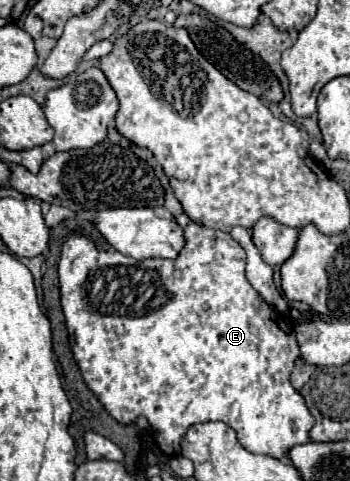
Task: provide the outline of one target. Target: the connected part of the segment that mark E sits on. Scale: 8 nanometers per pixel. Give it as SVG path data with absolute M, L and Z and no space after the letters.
M198 224L186 226L186 246L176 260L164 260L164 258L134 260L130 256L118 254L118 250L98 250L94 240L84 234L72 234L62 244L62 256L60 256L60 264L58 264L62 310L64 310L66 328L68 328L68 336L70 336L70 348L72 348L74 360L78 362L78 366L82 370L82 378L86 380L88 388L96 394L96 398L104 404L106 412L112 418L116 418L120 424L130 424L138 416L146 416L154 430L160 450L166 452L168 456L180 456L180 438L192 424L210 422L210 420L222 420L228 426L232 426L238 432L240 444L246 446L248 450L252 450L256 454L268 454L278 460L282 460L286 456L288 448L310 440L308 432L314 426L314 418L312 418L310 410L306 408L304 398L290 384L290 372L294 368L296 358L300 356L298 344L294 338L294 330L250 286L250 282L244 276L244 268L246 268L246 252L228 232L210 230L210 228L198 226Z

